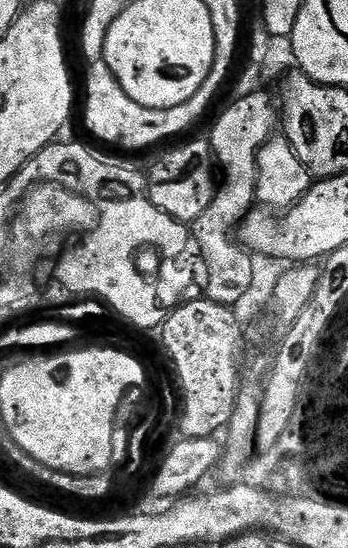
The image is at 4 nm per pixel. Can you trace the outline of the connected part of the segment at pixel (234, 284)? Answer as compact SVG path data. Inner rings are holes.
M265 90L238 97L217 120L209 135L212 159L221 173L221 185L205 213L191 225L191 236L203 254L207 270L206 299L232 307L252 283L252 253L240 243L233 244L229 234L242 223L255 204L256 155L277 126L277 106Z

